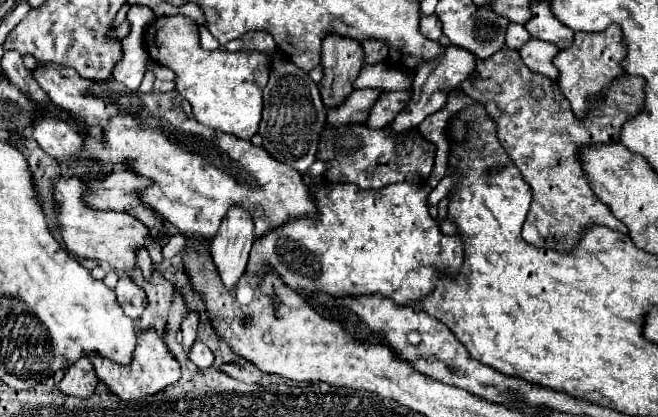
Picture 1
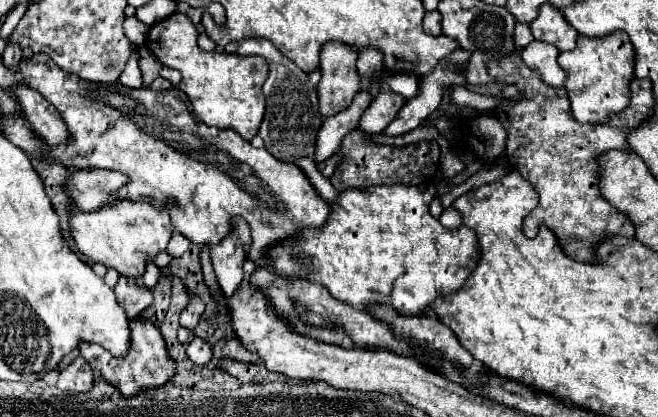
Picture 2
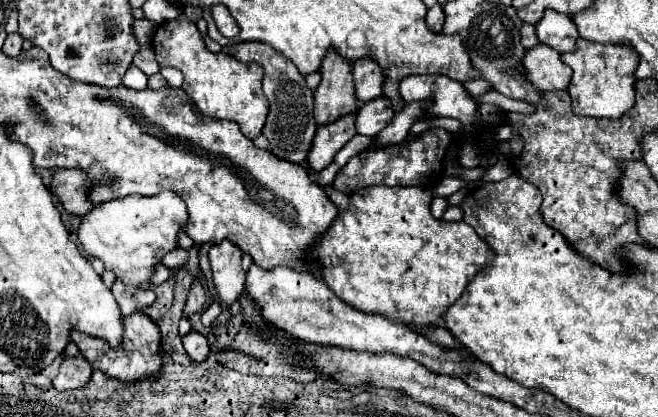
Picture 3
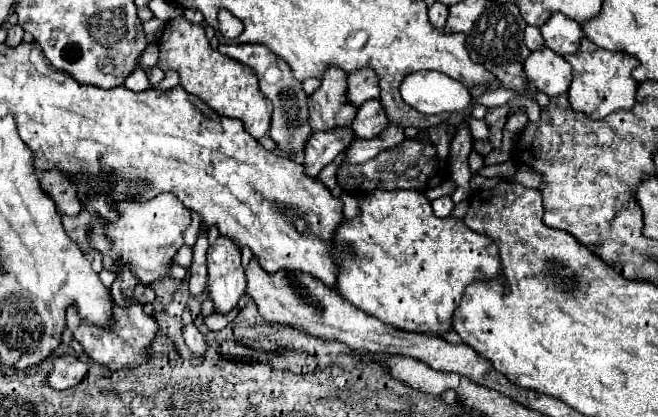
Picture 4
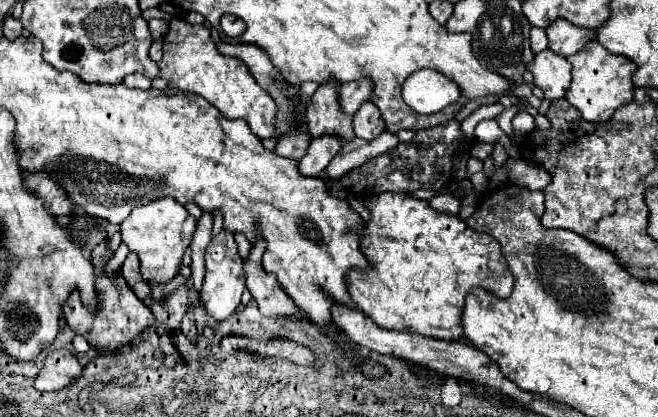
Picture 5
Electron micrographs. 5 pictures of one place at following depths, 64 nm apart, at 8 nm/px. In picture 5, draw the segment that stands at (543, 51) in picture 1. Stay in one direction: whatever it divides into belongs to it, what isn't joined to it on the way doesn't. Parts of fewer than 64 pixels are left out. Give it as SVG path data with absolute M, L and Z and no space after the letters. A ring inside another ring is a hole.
M552 50L538 52L528 64L534 76L534 84L544 92L548 100L558 100L570 88L570 62Z

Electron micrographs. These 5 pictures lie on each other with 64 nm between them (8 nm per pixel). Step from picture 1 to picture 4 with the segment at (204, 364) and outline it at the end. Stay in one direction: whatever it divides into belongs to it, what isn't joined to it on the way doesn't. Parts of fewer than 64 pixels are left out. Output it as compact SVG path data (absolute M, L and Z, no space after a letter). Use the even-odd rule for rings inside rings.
M194 324L184 326L184 342L188 344L188 348L190 348L194 354L204 354L204 352L206 352L204 336L200 334L200 330L198 330Z

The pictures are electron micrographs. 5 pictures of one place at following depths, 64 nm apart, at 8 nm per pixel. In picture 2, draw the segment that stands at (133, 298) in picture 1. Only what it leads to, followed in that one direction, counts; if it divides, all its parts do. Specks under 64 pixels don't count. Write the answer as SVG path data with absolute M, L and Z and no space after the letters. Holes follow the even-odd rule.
M124 278L118 280L114 292L130 320L138 318L142 314L142 310L148 308L152 302L152 292L148 288L130 288L130 280L124 280Z

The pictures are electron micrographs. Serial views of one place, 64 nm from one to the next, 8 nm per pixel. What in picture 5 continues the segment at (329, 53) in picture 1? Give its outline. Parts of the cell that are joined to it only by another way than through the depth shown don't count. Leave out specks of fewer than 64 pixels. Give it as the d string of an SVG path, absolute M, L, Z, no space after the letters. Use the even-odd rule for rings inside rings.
M320 84L306 104L306 126L312 136L336 134L352 140L352 116L344 116L338 104L338 84Z

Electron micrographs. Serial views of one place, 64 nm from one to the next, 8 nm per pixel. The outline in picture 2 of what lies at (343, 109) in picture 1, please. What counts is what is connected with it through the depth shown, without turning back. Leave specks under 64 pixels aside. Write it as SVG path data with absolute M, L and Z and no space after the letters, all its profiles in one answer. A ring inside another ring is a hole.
M358 92L356 100L352 100L350 108L346 108L344 112L338 112L336 116L328 116L318 132L318 140L316 140L316 162L328 160L338 148L342 138L358 128L360 116L364 114L364 110L368 108L368 104L372 102L372 96L368 96L368 92Z

